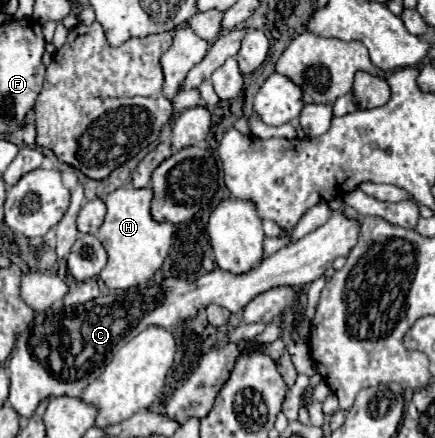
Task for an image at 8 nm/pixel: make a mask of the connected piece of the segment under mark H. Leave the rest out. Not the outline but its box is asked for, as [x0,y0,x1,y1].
[96,185,174,289]

